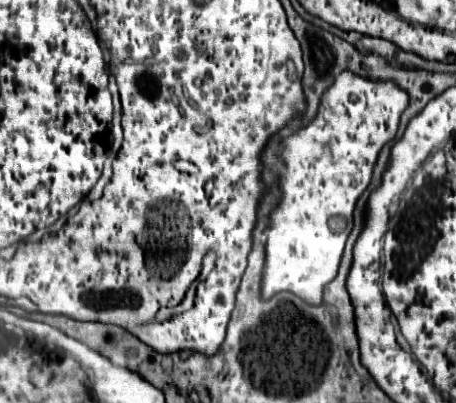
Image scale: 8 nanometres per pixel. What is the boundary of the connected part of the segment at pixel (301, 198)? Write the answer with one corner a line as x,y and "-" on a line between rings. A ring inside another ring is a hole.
342,72
336,76
334,84
322,96
322,108
318,110
316,120
312,120
298,134
284,140
282,156
286,160
286,174
282,178
284,198
280,206
270,216
270,226
266,230
266,268
262,280
262,298
272,298
280,290
294,292
302,296
308,304
322,302
324,286
336,278
344,242
352,230
352,212
360,194
366,190
372,178
372,168
376,164
378,152
386,142
396,136
398,120
404,108
408,106
408,94
392,82
372,82
352,72
-
342,216
346,228
334,232
330,228
330,218

